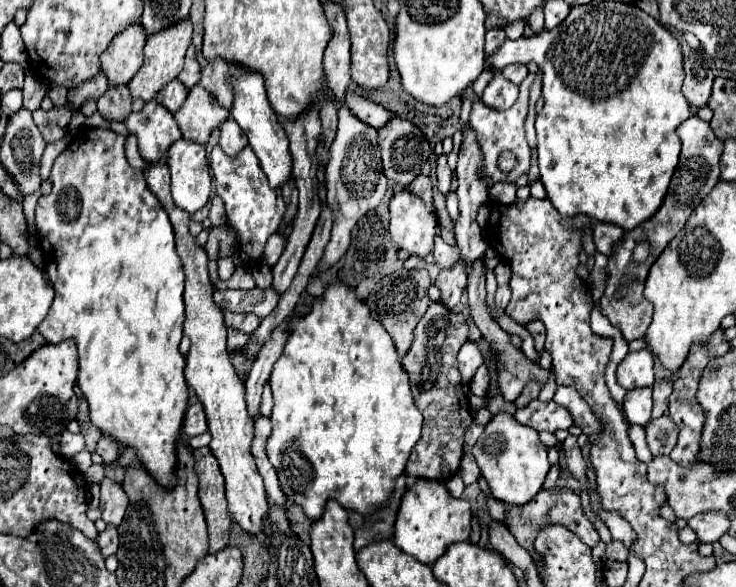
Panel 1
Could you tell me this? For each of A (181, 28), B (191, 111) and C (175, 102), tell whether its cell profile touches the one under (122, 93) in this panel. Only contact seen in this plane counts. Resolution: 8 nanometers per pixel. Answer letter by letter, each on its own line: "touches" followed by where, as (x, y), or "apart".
A: touches (129, 91)
B: apart
C: apart

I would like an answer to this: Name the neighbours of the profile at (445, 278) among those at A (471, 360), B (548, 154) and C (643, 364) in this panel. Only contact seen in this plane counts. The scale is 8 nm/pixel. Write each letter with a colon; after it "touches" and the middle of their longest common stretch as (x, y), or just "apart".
A: apart
B: apart
C: apart

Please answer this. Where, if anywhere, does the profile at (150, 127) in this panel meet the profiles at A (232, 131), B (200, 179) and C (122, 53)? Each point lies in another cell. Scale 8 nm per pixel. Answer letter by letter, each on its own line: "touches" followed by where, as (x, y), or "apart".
A: apart
B: touches (170, 146)
C: apart

